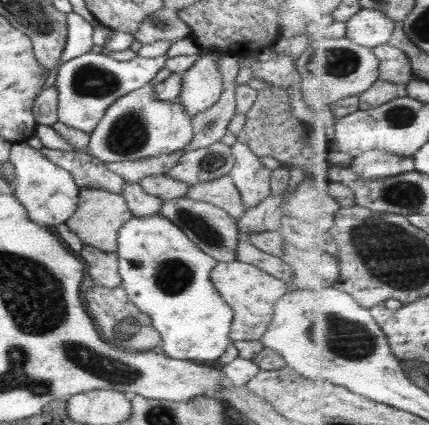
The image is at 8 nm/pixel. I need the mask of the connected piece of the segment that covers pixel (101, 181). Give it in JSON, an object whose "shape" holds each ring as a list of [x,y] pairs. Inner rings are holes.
{"shape":[[[44,147],[39,152],[45,158],[49,158],[53,164],[70,172],[79,188],[89,187],[123,194],[125,180],[116,172],[109,170],[105,165],[106,162],[92,156],[87,150],[63,152]]]}

